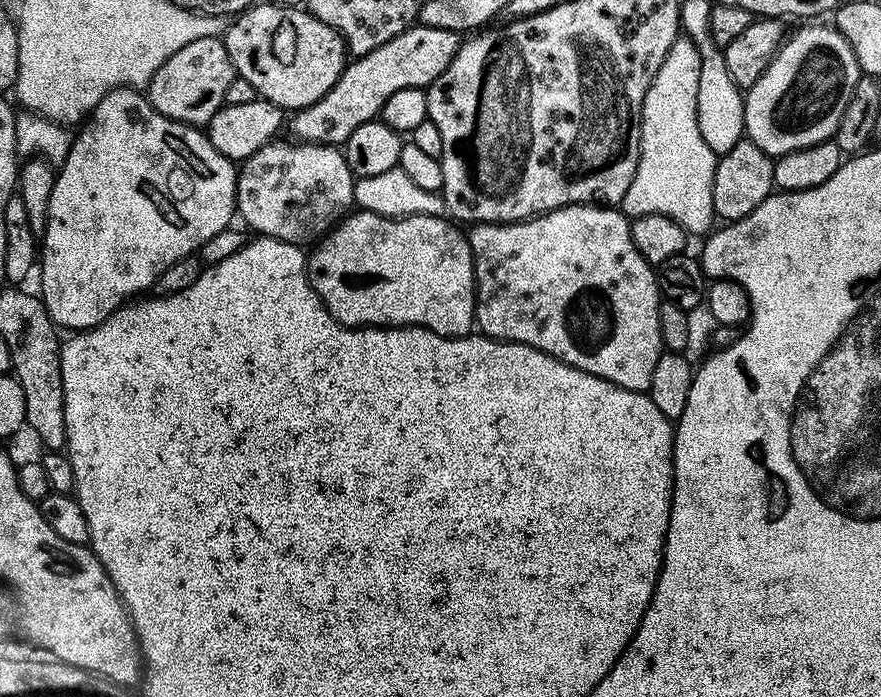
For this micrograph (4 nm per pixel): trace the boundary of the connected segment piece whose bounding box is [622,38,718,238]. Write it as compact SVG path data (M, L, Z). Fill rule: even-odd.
M677 38L670 46L662 66L658 66L658 74L646 90L644 105L640 111L640 161L638 170L634 174L634 182L630 182L630 190L626 190L626 198L622 205L625 216L635 218L662 214L683 226L684 231L693 237L704 238L713 231L714 198L714 170L718 159L717 153L702 142L702 134L698 130L698 70L700 69L700 55L694 42L687 38Z

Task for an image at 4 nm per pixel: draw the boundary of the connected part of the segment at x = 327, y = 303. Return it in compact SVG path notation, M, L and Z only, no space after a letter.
M363 210L353 211L344 217L327 236L323 237L311 249L306 260L306 271L312 289L320 295L324 308L345 328L403 328L405 326L419 326L437 332L439 336L466 336L473 331L476 319L476 268L472 264L472 248L468 245L468 237L459 232L455 223L449 222L444 216L379 216L376 212Z

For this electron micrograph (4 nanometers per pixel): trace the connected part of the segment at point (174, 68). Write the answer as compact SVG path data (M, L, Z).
M207 36L170 54L170 58L166 58L166 62L162 62L162 66L158 66L150 78L146 95L150 106L154 106L158 114L180 124L206 126L216 111L224 107L226 90L230 90L230 82L234 79L237 79L236 67L232 65L223 39L220 36Z

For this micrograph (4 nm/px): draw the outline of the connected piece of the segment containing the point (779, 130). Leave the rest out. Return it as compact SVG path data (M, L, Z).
M824 22L809 24L812 24L809 28L798 29L781 43L758 82L747 88L744 97L744 135L758 146L758 150L773 158L833 139L838 122L842 122L842 114L846 114L846 106L850 106L854 86L858 86L862 75L858 58L854 58L854 50L850 50L850 42L842 38L835 26L827 28Z

